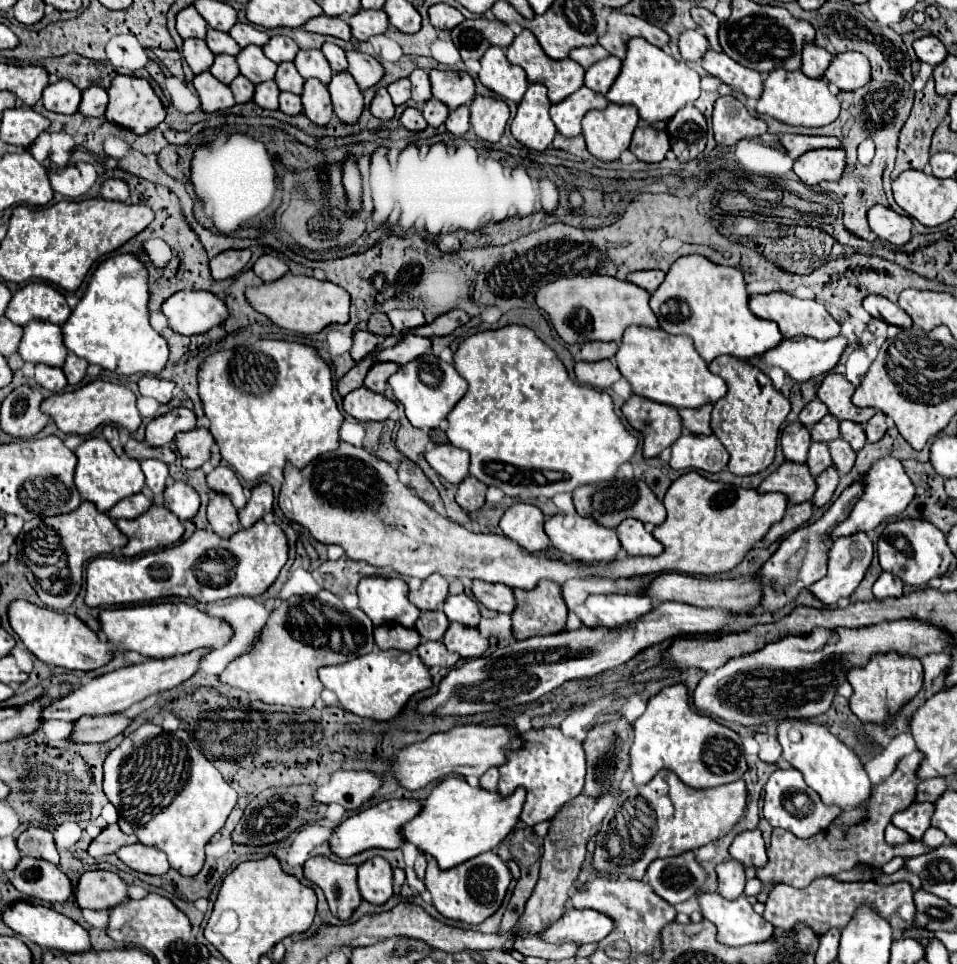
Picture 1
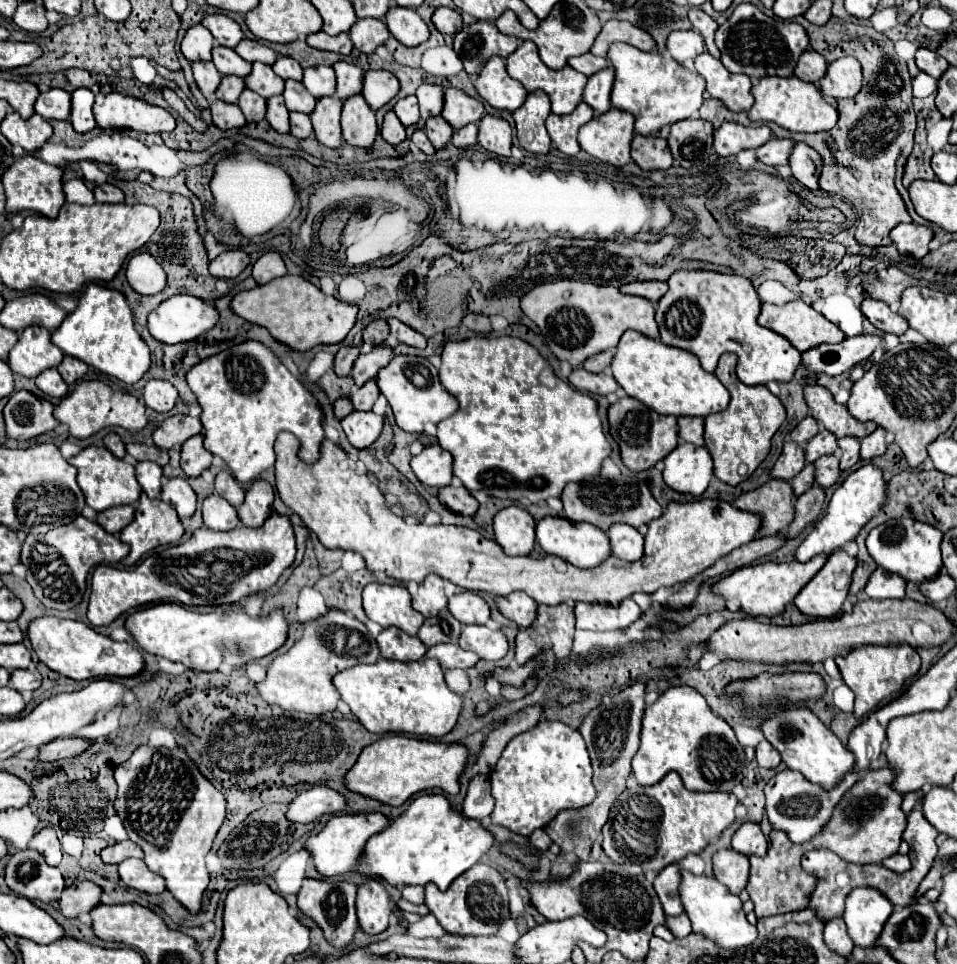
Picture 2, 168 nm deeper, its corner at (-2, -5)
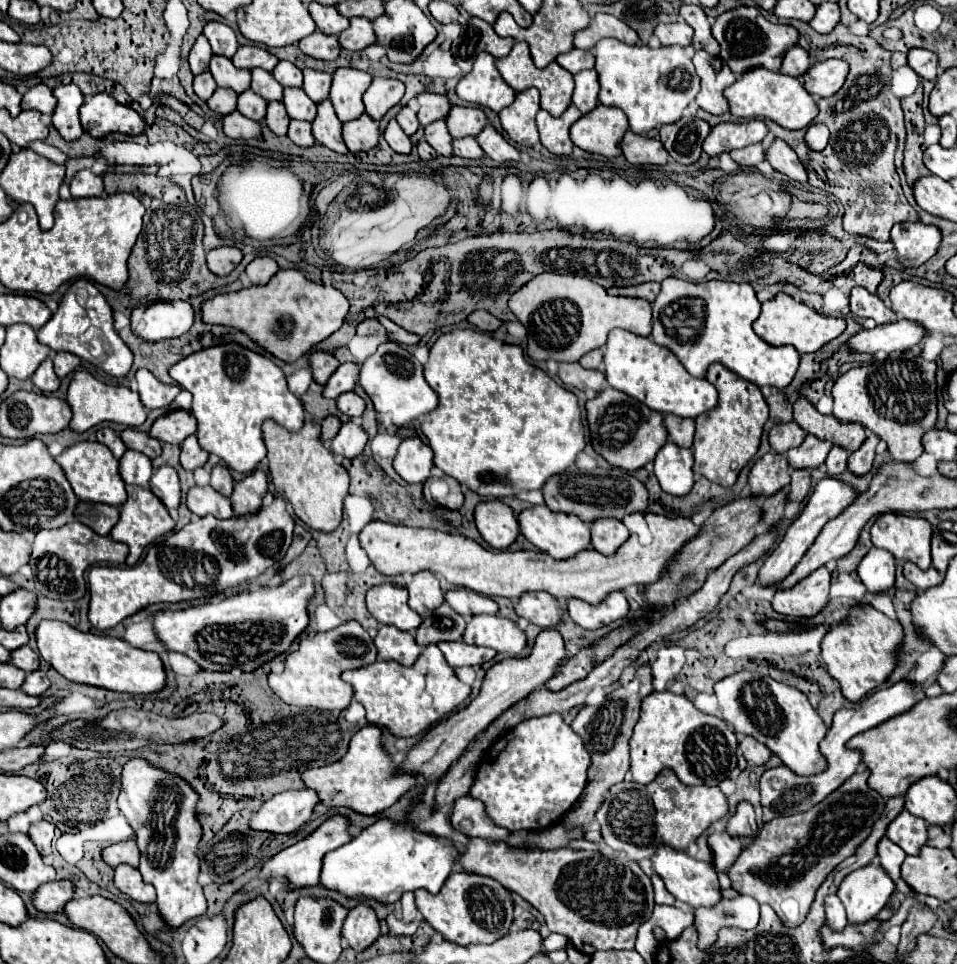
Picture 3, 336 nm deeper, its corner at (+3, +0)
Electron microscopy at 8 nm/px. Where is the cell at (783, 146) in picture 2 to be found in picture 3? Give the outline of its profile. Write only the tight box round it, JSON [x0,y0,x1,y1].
[731,144,765,166]

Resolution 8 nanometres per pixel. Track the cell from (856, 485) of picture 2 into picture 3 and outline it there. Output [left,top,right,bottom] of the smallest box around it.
[759,476,859,586]

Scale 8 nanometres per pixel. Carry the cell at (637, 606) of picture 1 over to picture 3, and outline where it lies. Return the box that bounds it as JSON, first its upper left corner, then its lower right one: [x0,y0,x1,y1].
[567,592,629,630]

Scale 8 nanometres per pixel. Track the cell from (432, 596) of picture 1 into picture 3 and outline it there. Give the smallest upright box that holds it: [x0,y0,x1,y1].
[407,570,443,616]

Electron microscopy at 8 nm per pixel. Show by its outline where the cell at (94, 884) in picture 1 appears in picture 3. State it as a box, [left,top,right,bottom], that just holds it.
[33,880,75,914]

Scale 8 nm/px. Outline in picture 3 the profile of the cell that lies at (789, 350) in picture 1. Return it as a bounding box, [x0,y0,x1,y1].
[845,320,925,354]

